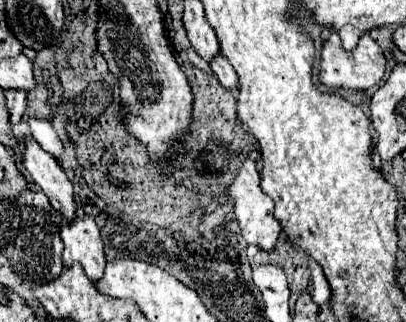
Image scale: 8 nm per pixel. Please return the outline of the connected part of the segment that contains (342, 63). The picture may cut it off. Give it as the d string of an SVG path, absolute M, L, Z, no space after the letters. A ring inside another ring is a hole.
M337 32L329 34L329 38L323 44L323 52L321 52L321 64L319 64L319 84L325 86L327 90L333 88L345 88L345 90L369 90L373 86L377 86L383 80L385 74L385 56L381 46L369 36L363 34L357 48L351 52L341 50L341 42Z

